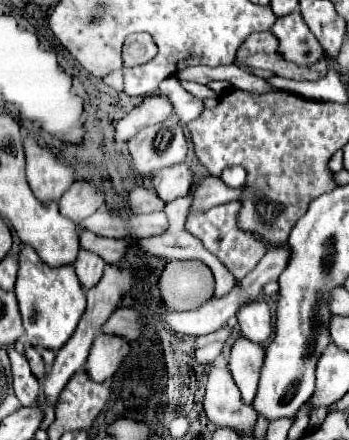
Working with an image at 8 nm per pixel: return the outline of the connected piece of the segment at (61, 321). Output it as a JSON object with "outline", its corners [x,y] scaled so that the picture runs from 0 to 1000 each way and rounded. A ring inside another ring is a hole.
{"outline":[[[69,559],[57,573],[57,614],[46,636],[46,677],[57,691],[63,736],[74,750],[74,777],[138,795],[166,795],[212,759],[223,727],[246,700],[246,668],[229,655],[212,605],[138,609],[92,564]]]}

